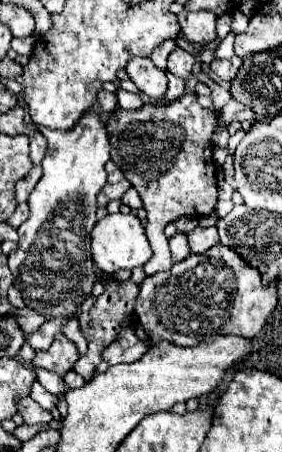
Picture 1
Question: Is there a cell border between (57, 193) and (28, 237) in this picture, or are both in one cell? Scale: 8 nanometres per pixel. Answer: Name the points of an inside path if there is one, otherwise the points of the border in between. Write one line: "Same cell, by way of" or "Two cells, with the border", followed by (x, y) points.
Same cell, by way of (39, 214)

